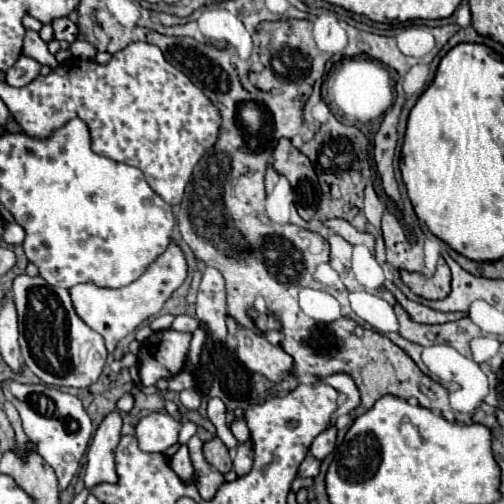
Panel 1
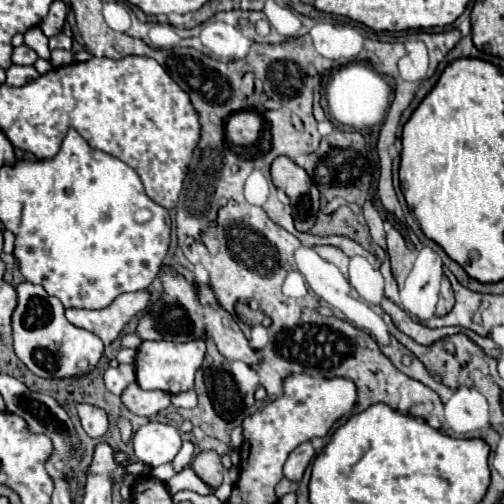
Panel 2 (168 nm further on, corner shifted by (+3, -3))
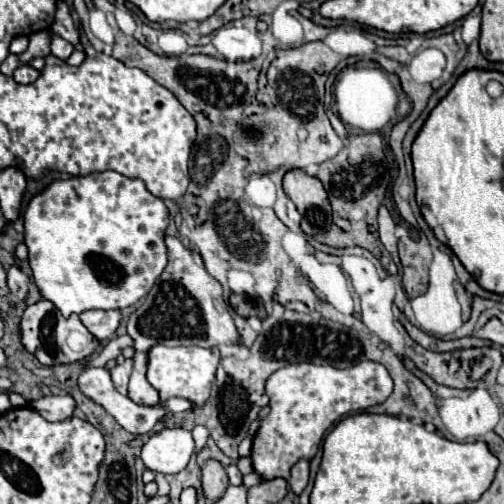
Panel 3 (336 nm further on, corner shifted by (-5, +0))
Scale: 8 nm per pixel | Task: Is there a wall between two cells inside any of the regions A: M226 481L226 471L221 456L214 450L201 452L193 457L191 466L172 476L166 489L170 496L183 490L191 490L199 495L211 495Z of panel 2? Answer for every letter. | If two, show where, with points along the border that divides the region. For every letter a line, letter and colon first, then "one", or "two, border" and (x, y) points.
A: two, border (191, 466), (191, 469), (209, 487), (215, 490)

